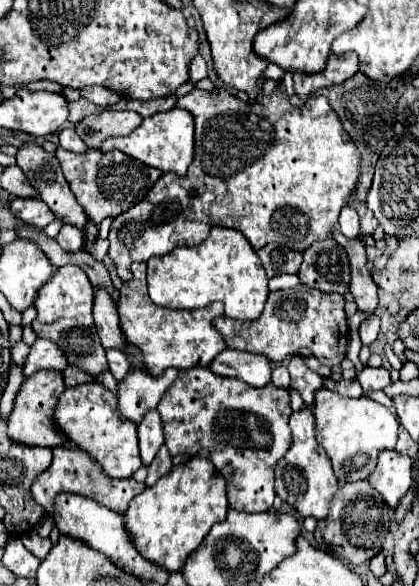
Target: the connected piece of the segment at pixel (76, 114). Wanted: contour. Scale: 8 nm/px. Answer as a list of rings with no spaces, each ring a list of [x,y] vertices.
[[[80,97],[75,102],[69,102],[69,122],[71,124],[77,124],[87,114],[99,114],[103,110],[107,110],[107,108],[105,106],[97,106],[97,104],[93,104],[93,102],[89,102],[89,100]]]

